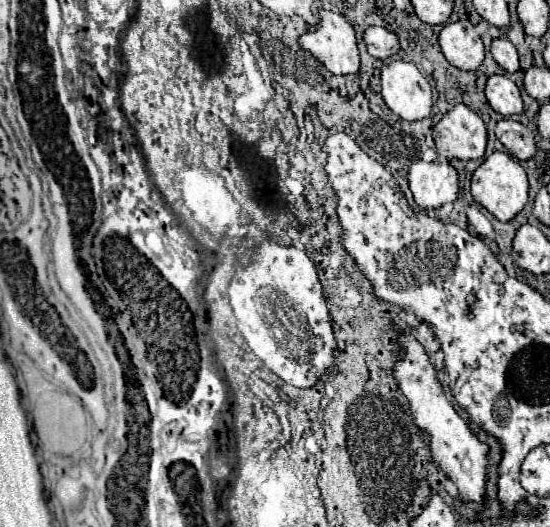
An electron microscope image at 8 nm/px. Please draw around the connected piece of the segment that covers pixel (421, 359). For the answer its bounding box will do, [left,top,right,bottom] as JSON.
[393,326,487,510]

